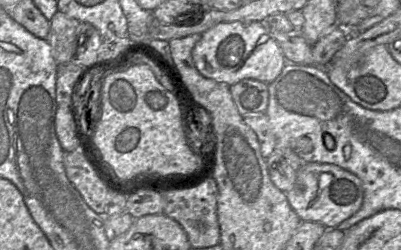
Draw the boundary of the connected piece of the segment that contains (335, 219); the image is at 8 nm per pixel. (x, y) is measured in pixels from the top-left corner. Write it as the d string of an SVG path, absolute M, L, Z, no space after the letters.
M306 162L296 172L293 187L286 192L291 208L302 221L320 223L326 229L339 226L354 215L363 203L361 180L334 164Z

